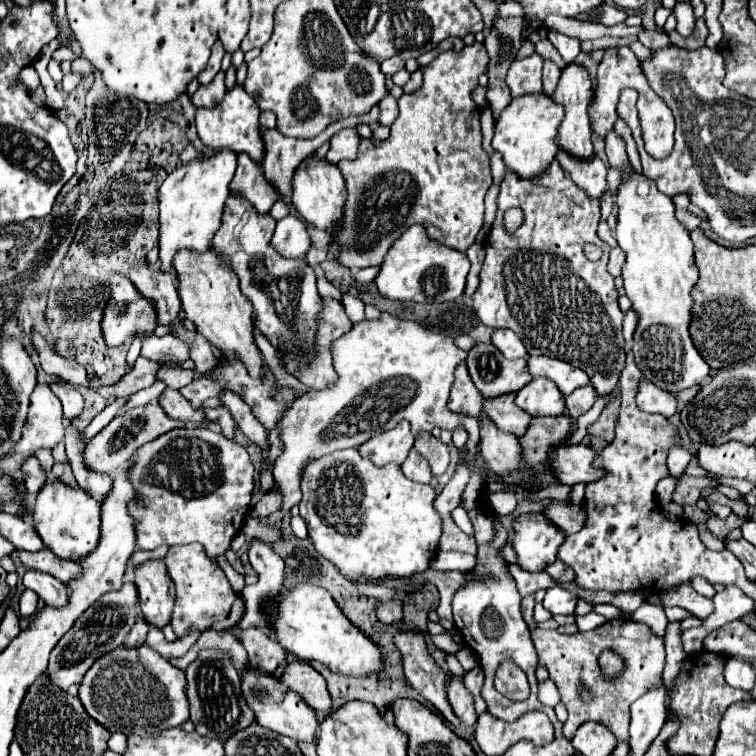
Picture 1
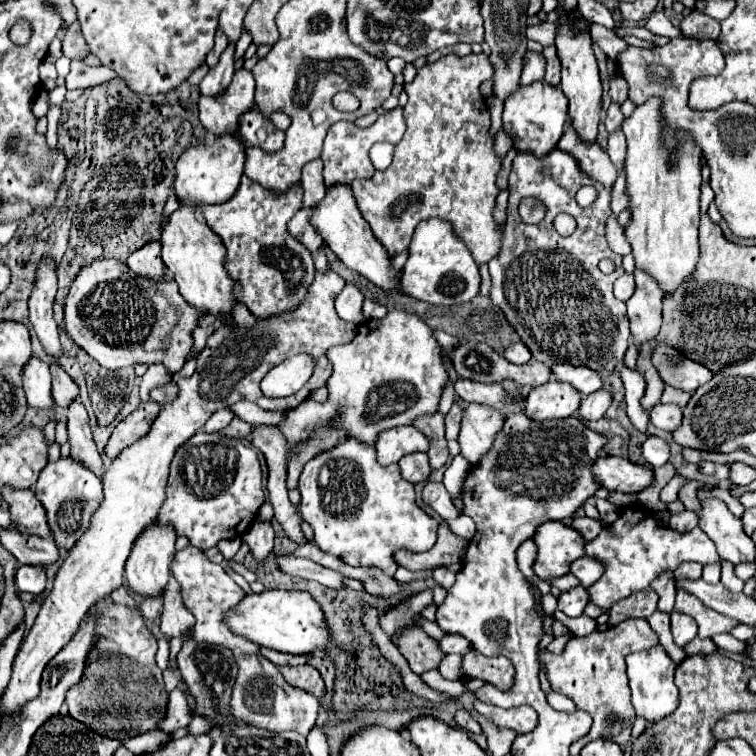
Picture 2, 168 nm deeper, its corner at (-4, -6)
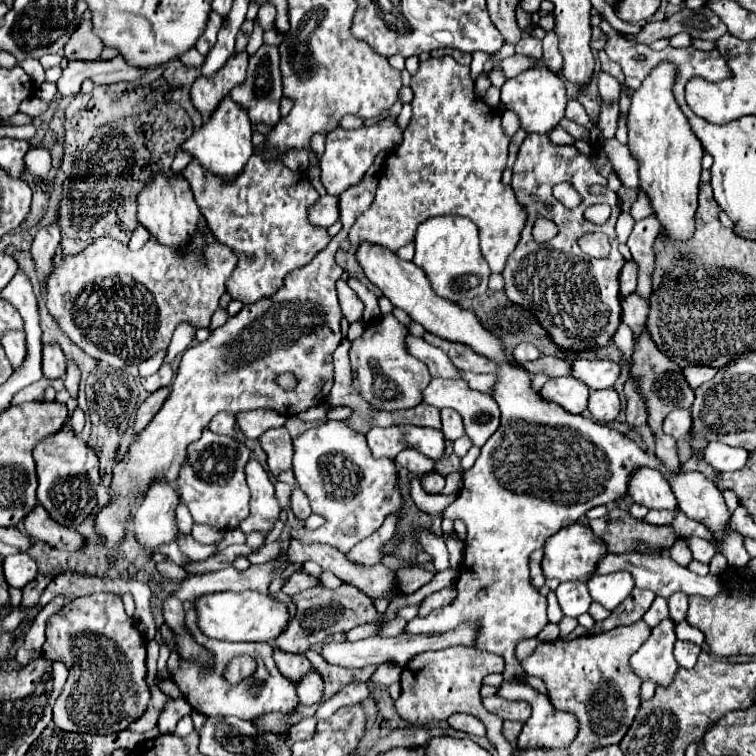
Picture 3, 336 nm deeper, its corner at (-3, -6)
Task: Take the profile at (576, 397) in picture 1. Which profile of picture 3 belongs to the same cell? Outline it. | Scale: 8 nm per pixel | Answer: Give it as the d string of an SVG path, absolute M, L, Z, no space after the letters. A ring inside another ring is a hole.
M614 388L590 392L588 410L594 416L594 420L598 420L598 422L602 422L602 424L612 422L620 412L620 396L618 396L618 392Z

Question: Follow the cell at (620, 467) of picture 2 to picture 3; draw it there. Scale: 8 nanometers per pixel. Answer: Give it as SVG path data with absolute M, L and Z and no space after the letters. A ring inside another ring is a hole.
M640 468L630 478L628 496L632 502L646 506L648 510L678 510L676 498L658 470Z

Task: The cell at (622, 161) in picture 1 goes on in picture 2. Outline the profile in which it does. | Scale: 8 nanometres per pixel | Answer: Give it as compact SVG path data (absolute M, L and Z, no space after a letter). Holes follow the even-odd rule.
M611 104L609 106L609 110L607 110L607 118L605 118L605 128L607 128L607 132L611 134L611 132L615 132L615 130L619 130L621 128L621 124L623 124L623 114L621 114L621 110L619 110L619 104Z

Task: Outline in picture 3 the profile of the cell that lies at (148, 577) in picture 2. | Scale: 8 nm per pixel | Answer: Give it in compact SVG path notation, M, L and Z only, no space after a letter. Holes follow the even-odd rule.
M158 478L154 484L150 484L132 522L134 534L144 550L152 550L158 544L176 540L176 506L178 492L174 492L172 482Z

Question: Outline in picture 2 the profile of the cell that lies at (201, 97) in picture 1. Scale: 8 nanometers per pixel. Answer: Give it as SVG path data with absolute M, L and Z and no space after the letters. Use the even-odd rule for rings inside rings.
M229 44L229 46L225 48L225 52L221 54L219 64L217 64L215 68L211 68L209 74L201 80L199 90L201 90L203 96L219 96L219 94L223 94L223 92L227 90L227 86L231 84L233 74L235 74L235 70L233 70L233 62L235 62L235 60L233 60L233 50L235 50L235 46Z

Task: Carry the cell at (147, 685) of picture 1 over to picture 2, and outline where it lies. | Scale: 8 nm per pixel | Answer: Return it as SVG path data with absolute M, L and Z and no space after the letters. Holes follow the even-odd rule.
M101 600L89 612L89 616L95 614L99 614L99 642L87 658L83 680L67 692L65 702L69 704L69 712L97 734L115 740L129 740L137 734L151 732L165 718L169 702L163 670L155 662L157 640L135 608Z

